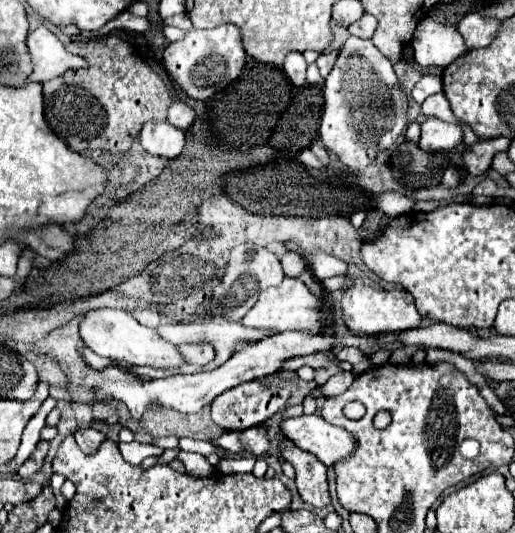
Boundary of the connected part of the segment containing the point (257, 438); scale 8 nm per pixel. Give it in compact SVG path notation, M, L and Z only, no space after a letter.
M253 426L245 432L241 432L239 436L241 436L241 444L243 444L245 452L249 452L249 454L253 452L257 458L263 458L271 452L271 440L269 440L265 428Z

